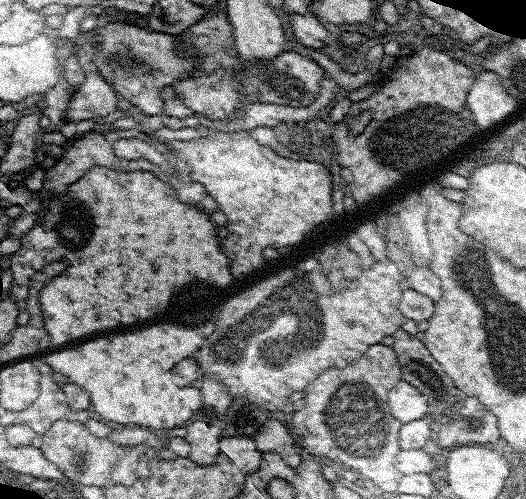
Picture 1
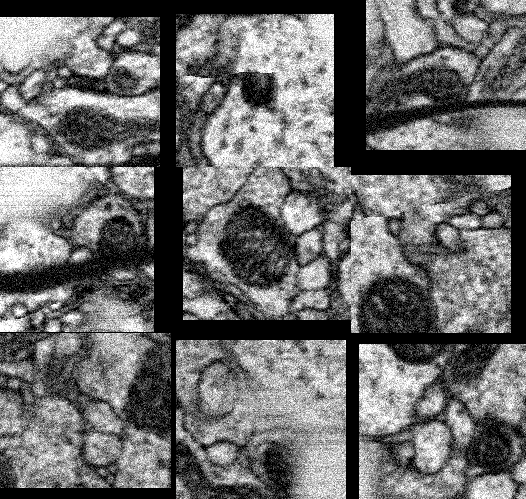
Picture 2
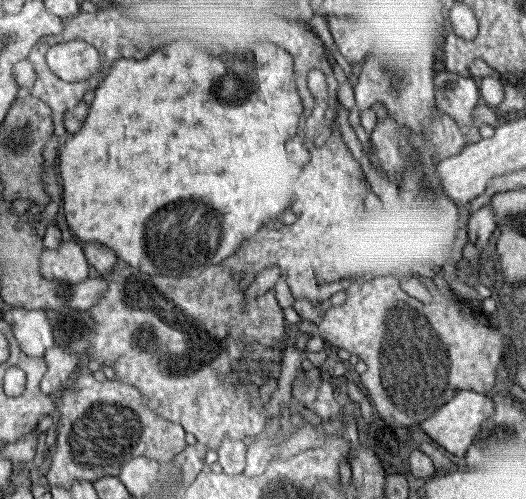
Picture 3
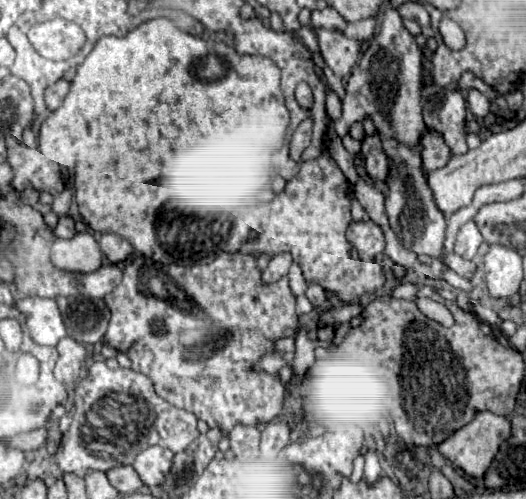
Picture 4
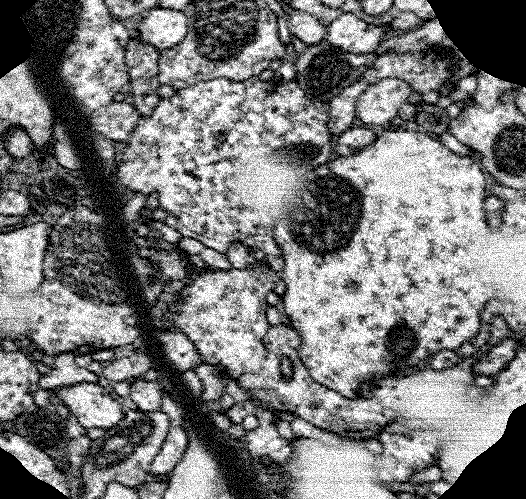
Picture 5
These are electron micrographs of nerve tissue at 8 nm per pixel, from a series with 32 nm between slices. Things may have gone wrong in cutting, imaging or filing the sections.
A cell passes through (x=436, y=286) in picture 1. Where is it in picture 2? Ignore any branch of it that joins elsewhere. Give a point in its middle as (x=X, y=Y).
(x=101, y=416)

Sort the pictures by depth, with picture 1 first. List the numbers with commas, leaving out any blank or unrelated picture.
1, 3, 4, 2, 5

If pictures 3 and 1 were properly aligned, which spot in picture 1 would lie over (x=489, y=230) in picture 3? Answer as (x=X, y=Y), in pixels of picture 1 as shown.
(x=317, y=26)

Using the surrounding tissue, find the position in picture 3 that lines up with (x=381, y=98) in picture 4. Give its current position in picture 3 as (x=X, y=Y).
(x=394, y=86)

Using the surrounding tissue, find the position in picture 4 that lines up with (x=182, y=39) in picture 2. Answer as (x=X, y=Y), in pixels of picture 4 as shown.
(x=249, y=23)

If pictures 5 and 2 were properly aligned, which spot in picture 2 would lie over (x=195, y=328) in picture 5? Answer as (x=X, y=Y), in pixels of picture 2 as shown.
(x=441, y=135)

